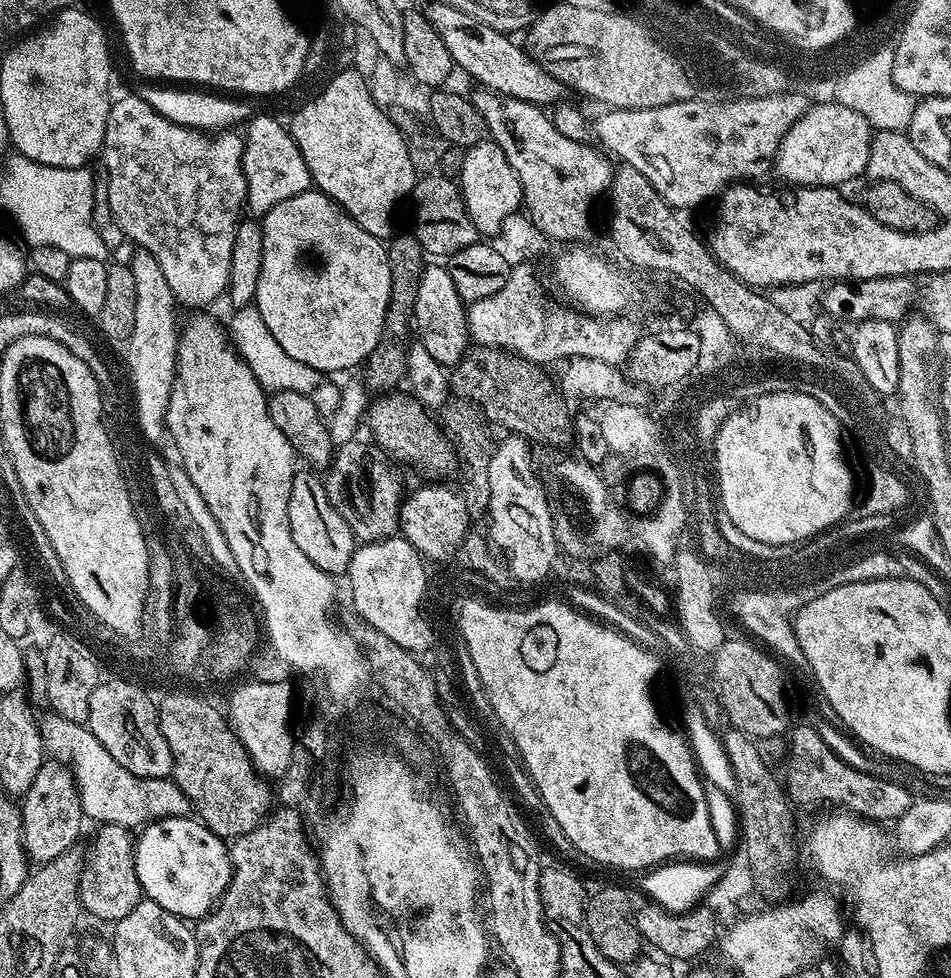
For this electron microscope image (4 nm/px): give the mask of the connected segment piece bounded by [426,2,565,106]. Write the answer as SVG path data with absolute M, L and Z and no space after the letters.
M437 2L432 9L428 8L426 13L445 40L446 49L452 55L455 67L460 72L462 70L466 75L473 76L480 83L481 89L541 106L561 103L563 96L560 95L565 88L561 77L533 60L521 45L519 48L512 41L515 39L511 35L491 29L488 25L475 23L470 17L458 12L454 6L443 2Z

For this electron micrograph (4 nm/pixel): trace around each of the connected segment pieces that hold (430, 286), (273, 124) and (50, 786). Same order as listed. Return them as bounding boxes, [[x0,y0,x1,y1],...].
[[414,262,470,370],[242,115,313,218],[22,762,85,862]]

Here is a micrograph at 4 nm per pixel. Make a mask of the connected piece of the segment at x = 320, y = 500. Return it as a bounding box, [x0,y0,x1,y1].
[288,471,358,573]

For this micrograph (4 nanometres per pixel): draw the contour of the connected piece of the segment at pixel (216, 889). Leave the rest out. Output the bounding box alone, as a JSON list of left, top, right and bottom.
[135,816,232,922]

